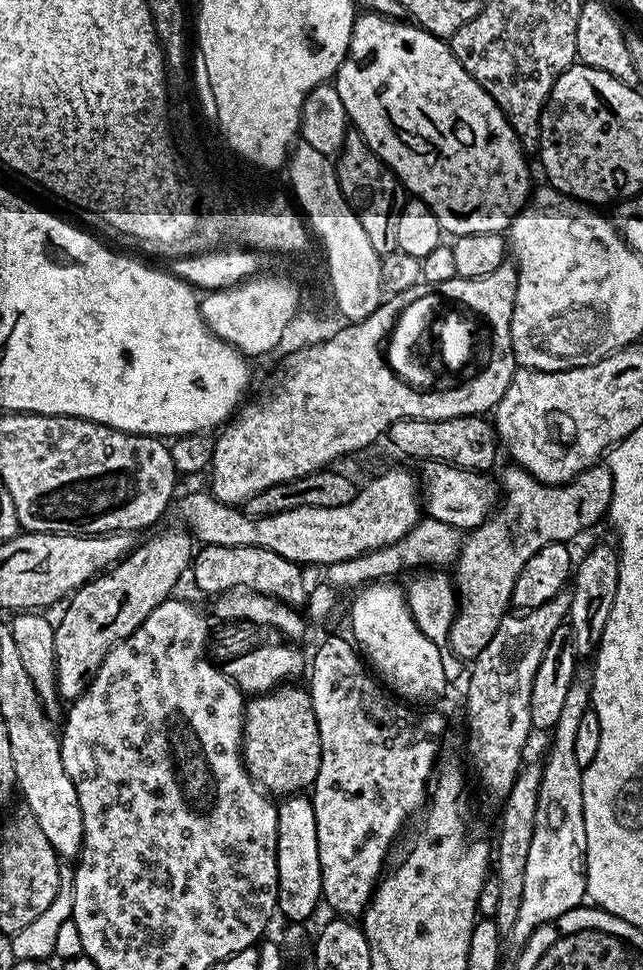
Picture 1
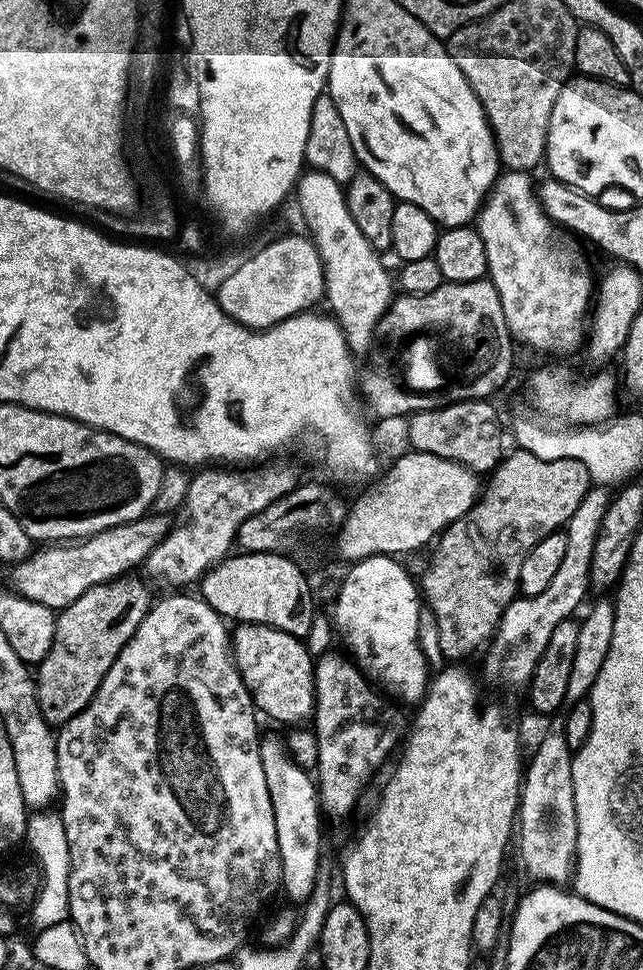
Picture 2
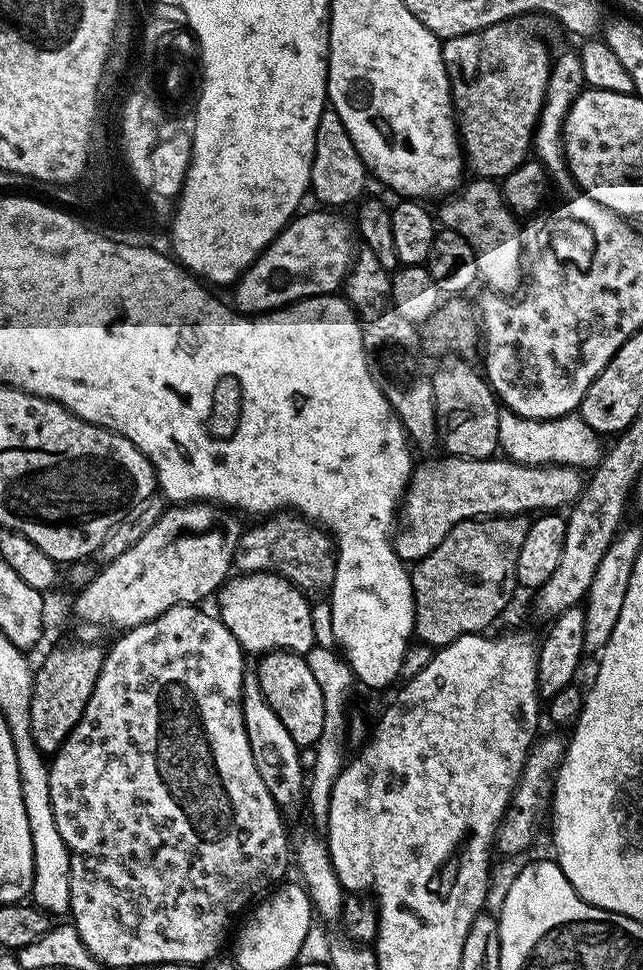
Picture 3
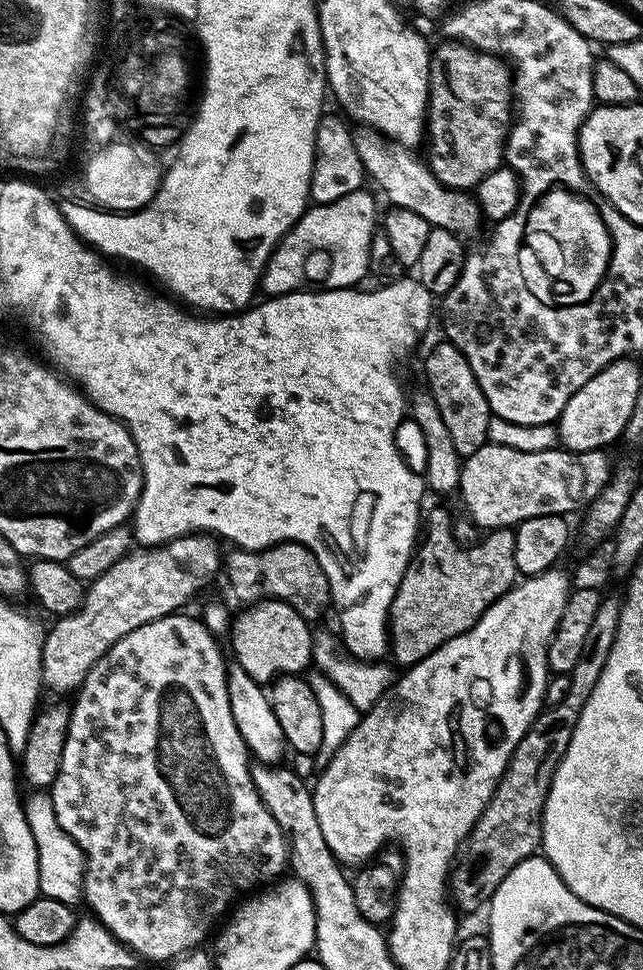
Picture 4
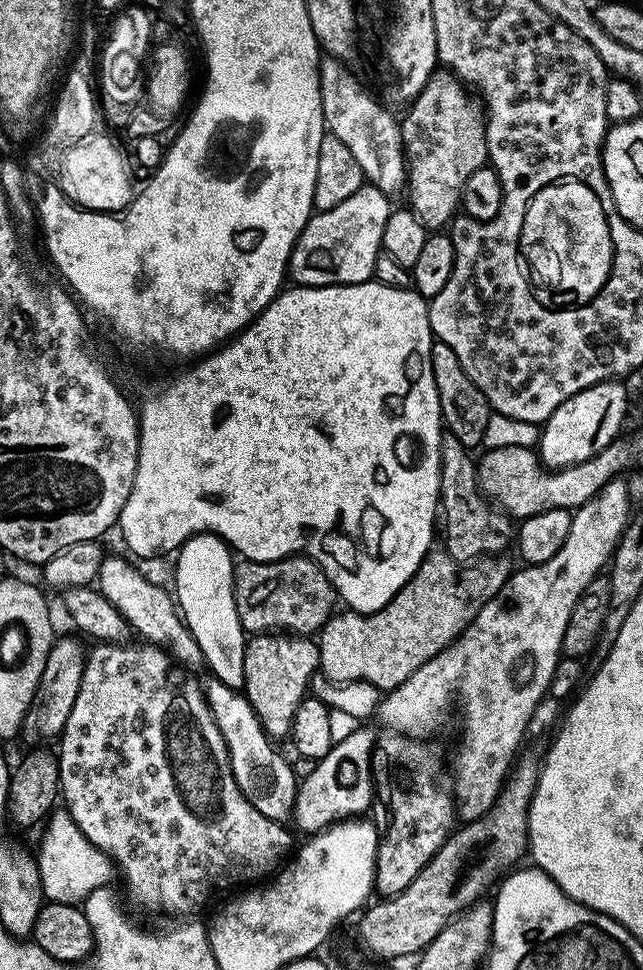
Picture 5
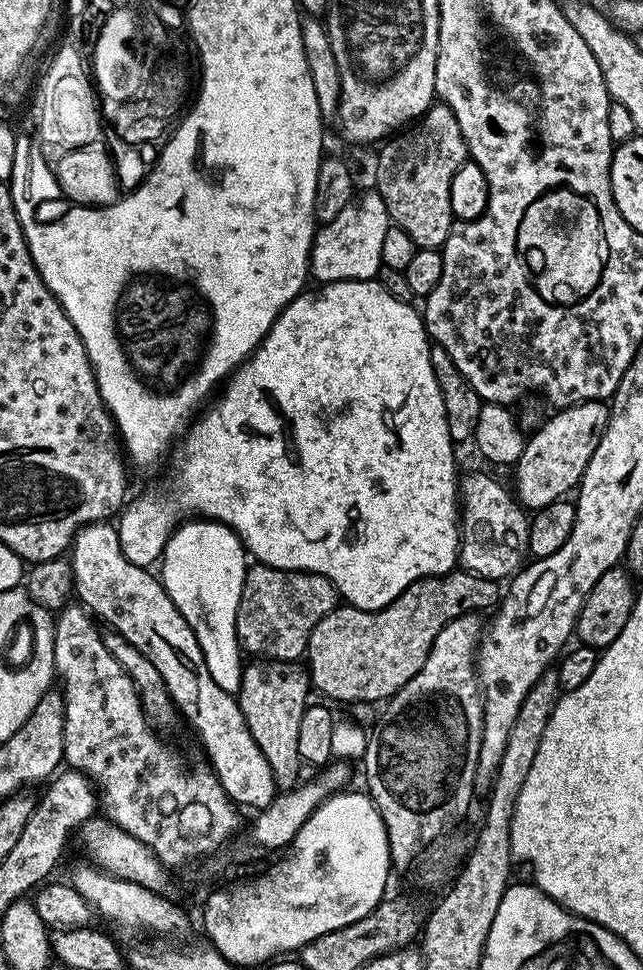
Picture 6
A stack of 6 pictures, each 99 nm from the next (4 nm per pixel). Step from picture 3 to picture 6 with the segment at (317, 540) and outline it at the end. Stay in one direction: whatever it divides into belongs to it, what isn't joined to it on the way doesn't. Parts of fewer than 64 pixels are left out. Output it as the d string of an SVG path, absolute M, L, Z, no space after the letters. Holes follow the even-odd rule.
M256 562L244 574L236 611L236 637L241 649L247 655L249 652L249 657L296 662L307 653L314 626L337 607L336 587L326 577Z

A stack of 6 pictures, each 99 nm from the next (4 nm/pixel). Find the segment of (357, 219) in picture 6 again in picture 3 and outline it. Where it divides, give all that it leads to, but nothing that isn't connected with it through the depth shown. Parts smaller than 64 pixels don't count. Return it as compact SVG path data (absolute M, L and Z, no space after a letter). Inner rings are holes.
M305 211L289 220L288 225L273 238L272 243L261 252L259 258L244 271L243 276L234 285L236 291L234 304L239 311L245 314L275 312L277 308L286 308L289 304L295 304L297 300L308 299L309 296L326 296L335 293L343 285L348 276L348 269L354 263L354 248L352 252L354 228L335 211L320 211L324 212L306 213Z

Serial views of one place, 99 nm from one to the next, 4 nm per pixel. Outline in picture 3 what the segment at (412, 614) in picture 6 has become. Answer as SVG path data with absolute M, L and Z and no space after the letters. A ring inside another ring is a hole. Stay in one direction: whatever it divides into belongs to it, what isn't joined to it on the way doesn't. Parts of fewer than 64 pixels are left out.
M524 516L464 520L450 529L430 555L415 561L410 575L416 603L414 636L419 643L439 650L458 638L491 629L488 627L507 610L512 595L518 592L518 550L522 550L528 526Z

